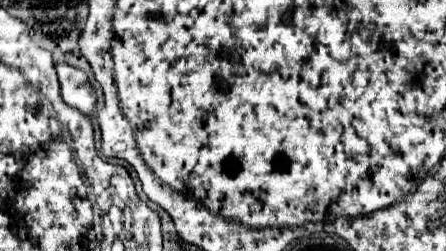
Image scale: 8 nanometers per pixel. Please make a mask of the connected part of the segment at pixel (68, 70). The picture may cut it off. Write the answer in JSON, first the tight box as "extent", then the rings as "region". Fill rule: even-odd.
{"extent":[55,64,97,116],"region":[[[55,64],[57,68],[57,76],[61,82],[61,96],[65,100],[67,106],[77,108],[81,114],[91,116],[95,104],[97,104],[97,96],[93,86],[89,84],[85,72],[69,66],[69,64]]]}

